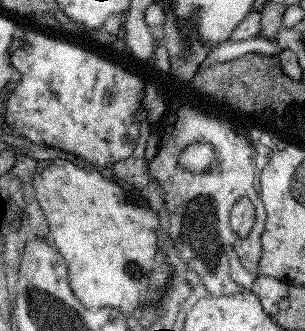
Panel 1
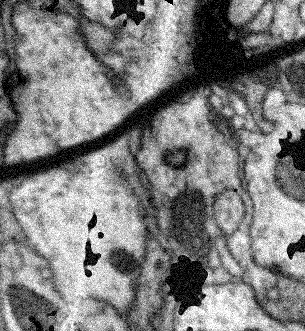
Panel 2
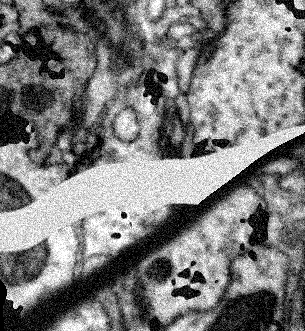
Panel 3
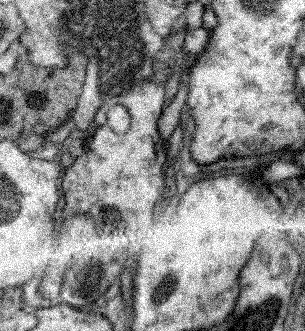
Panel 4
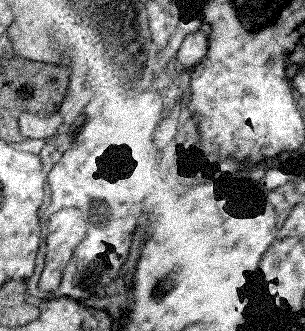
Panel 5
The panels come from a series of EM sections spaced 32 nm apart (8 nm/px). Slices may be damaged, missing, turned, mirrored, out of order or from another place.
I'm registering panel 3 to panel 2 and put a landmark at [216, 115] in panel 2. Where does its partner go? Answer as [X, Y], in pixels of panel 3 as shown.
[92, 152]

